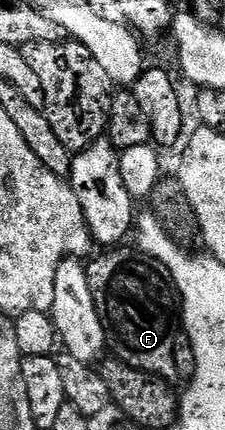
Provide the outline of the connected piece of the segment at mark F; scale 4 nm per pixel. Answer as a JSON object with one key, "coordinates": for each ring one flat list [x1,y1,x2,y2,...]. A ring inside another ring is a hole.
{"coordinates":[[111,248,106,252,99,252,103,254,97,255,96,253,86,263,89,292,93,294,95,311,105,328,110,353,133,368,152,374,154,378,178,379,179,373,177,364,173,360,173,348,175,347,177,323,181,318,181,299,176,291,173,276,169,268,165,268,165,264,161,264,153,256,144,254,142,250,123,249]]}

